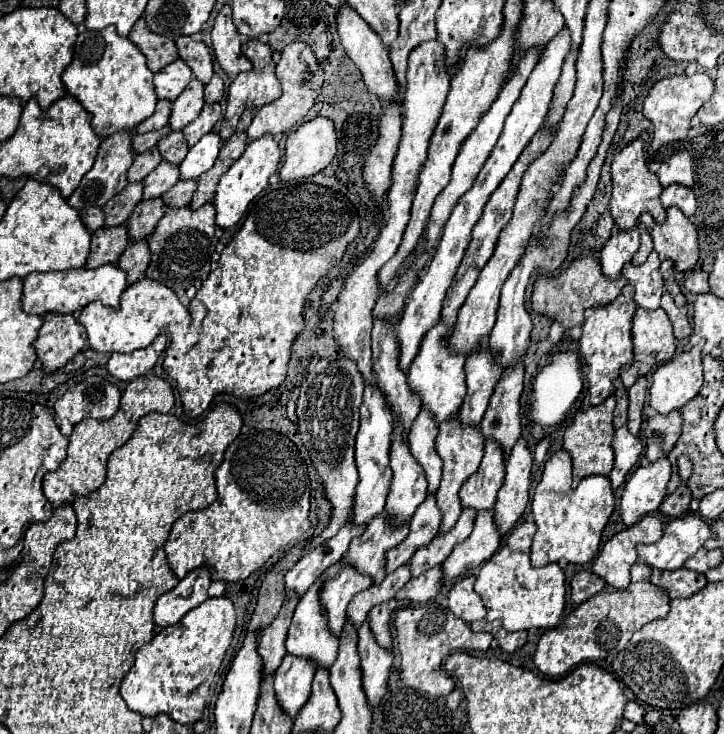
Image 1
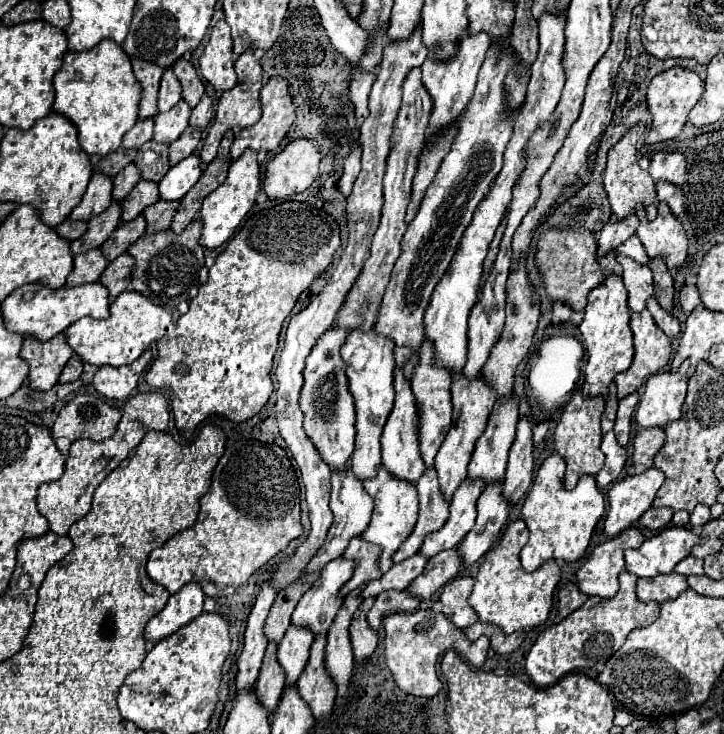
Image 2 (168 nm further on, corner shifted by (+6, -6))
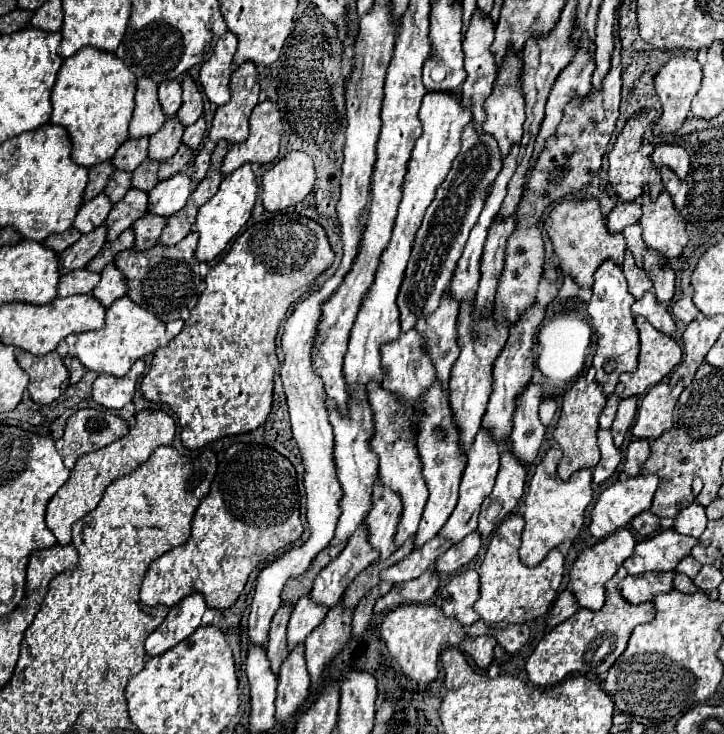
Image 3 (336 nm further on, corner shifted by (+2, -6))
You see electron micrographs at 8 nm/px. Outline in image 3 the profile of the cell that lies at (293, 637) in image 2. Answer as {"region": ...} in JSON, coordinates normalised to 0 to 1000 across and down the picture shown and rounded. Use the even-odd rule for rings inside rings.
{"region":[[[428,808],[414,813],[414,819],[406,824],[401,849],[398,849],[398,884],[406,884],[412,876],[420,876],[423,865],[450,841],[453,827],[434,822],[428,816]]]}

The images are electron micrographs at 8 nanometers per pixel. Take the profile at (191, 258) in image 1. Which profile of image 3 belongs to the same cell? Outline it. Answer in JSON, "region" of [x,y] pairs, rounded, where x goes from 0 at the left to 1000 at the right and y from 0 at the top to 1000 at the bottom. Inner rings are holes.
{"region":[[[265,315],[260,317],[246,334],[229,337],[229,334],[215,334],[204,342],[169,342],[160,347],[157,361],[171,372],[174,386],[177,386],[177,405],[221,432],[224,437],[238,437],[249,435],[249,424],[260,416],[265,405],[273,402],[273,388],[279,386],[276,369],[273,369],[273,356],[268,350],[273,331],[273,317]]]}

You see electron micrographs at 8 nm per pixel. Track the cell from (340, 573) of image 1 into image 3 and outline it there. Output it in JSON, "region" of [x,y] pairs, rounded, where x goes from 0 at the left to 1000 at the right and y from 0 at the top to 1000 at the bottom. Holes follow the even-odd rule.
{"region":[[[519,653],[519,663],[514,663],[514,693],[506,704],[506,715],[508,737],[517,748],[525,751],[525,759],[539,759],[550,748],[541,732],[547,732],[552,693],[552,677],[547,677],[541,666],[530,666],[530,661],[525,661],[525,653]]]}

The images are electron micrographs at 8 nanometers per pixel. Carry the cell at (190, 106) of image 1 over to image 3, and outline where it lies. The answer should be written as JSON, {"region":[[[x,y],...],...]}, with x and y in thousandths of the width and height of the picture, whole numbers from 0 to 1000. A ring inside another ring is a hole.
{"region":[[[235,159],[227,168],[227,173],[207,187],[204,217],[229,219],[232,214],[238,214],[251,198],[251,181],[254,181],[254,173],[249,173],[249,165],[243,159]]]}

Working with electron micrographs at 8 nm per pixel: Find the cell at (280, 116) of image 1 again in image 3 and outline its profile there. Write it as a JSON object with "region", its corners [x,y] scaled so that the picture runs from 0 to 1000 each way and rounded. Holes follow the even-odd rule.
{"region":[[[365,138],[351,146],[345,159],[343,189],[331,198],[320,198],[307,222],[307,238],[326,233],[337,222],[370,225],[384,214],[384,198],[390,184],[390,162],[384,143]]]}

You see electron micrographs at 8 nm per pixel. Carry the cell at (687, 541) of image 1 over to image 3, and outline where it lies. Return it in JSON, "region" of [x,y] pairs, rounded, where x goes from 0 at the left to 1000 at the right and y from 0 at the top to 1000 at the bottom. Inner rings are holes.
{"region":[[[928,721],[909,723],[903,732],[884,737],[876,753],[862,764],[867,783],[887,783],[895,778],[931,778],[934,770],[953,756],[961,734],[939,729]]]}

